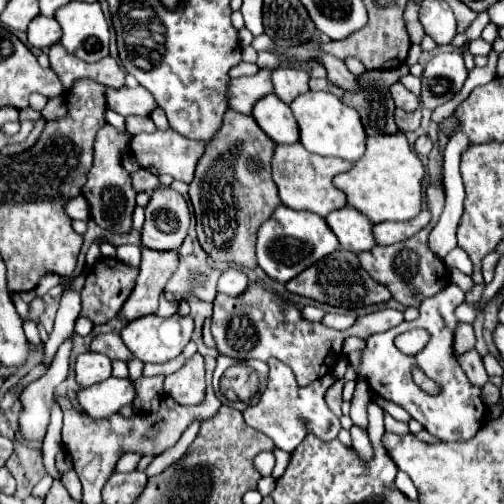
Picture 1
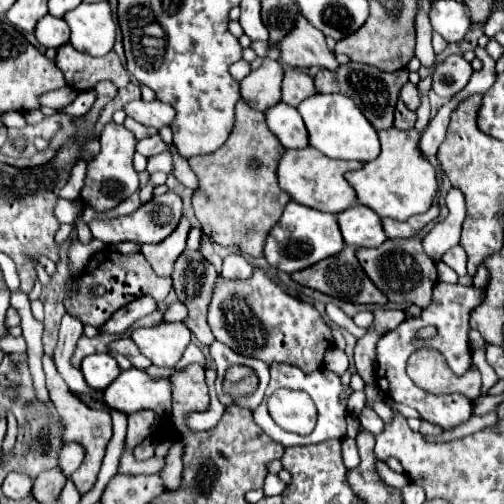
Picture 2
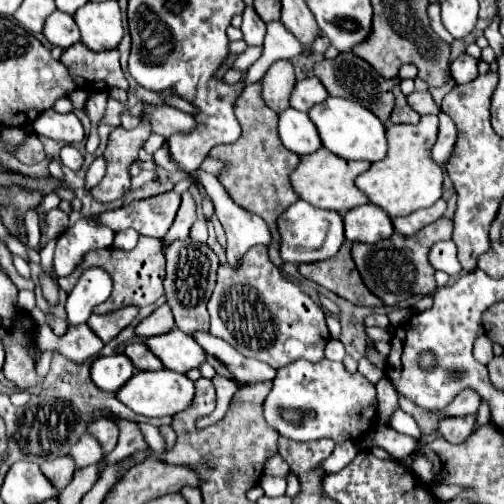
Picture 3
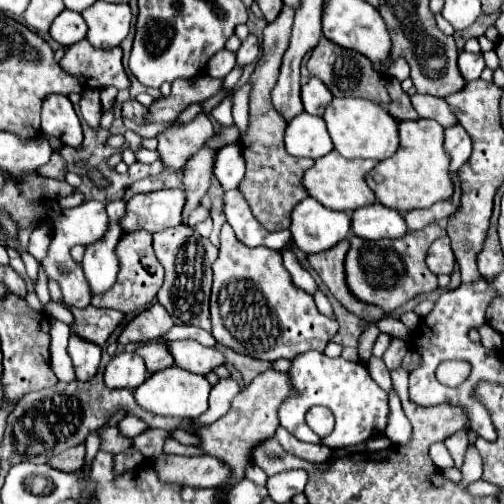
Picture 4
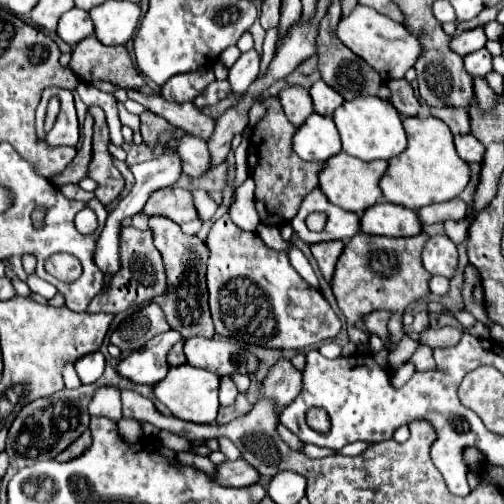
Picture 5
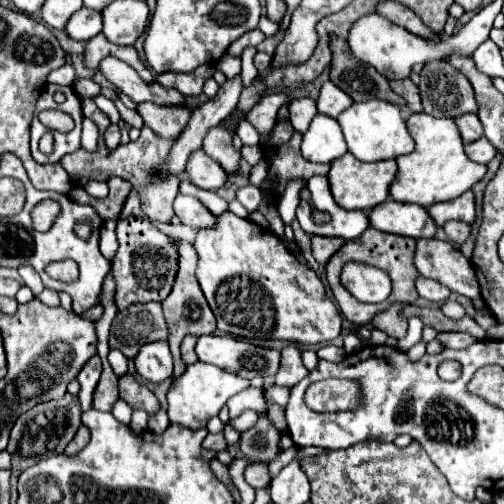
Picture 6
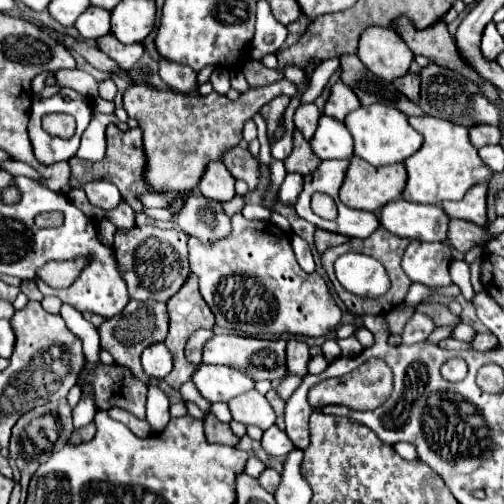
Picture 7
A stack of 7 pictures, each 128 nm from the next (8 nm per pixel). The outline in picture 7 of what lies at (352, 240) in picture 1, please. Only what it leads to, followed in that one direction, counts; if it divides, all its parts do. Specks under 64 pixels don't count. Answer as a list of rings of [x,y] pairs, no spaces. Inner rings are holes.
[[[400,198],[382,208],[380,222],[400,238],[444,242],[450,218],[438,204],[416,204]]]

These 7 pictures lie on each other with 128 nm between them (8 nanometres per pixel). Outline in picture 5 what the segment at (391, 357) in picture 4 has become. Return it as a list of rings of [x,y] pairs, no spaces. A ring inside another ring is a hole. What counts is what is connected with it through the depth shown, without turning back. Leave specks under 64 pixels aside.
[[[358,232],[348,240],[344,252],[336,262],[332,292],[348,324],[356,324],[374,310],[390,310],[391,317],[387,326],[391,344],[389,352],[402,336],[402,310],[428,294],[428,282],[432,276],[428,276],[428,272],[424,272],[424,266],[420,264],[420,252],[426,240],[426,232],[412,238],[368,236],[364,232]]]

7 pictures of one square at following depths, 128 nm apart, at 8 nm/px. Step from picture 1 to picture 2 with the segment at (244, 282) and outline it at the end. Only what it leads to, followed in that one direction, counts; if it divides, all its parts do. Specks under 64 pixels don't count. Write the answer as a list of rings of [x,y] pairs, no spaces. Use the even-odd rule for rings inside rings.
[[[234,252],[224,258],[224,266],[222,266],[220,274],[230,280],[236,280],[236,278],[246,280],[252,274],[252,266],[248,264],[248,260],[240,252]]]

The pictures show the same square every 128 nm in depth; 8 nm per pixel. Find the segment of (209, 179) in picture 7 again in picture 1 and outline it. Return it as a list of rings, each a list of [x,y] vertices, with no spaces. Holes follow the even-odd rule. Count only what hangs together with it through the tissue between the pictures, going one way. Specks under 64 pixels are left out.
[[[144,86],[120,88],[120,90],[108,88],[106,102],[108,102],[108,108],[112,108],[122,116],[132,116],[132,114],[150,116],[158,108],[154,96],[148,90],[144,90]]]

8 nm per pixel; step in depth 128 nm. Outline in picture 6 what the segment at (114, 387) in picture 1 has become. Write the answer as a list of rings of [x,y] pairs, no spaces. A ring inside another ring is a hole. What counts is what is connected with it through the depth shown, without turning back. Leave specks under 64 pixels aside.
[[[196,362],[192,366],[186,368],[186,372],[174,380],[170,392],[168,392],[168,416],[170,422],[176,424],[184,424],[188,428],[204,428],[206,422],[212,416],[218,416],[218,412],[222,410],[222,406],[228,402],[230,396],[242,392],[244,388],[248,388],[250,382],[240,378],[238,374],[226,372],[214,364],[206,364],[206,362]]]

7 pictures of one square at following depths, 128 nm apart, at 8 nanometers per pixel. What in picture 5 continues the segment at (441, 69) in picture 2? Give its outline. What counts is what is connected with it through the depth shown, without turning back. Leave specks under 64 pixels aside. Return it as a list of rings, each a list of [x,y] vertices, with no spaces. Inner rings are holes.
[[[482,48],[482,50],[474,52],[474,54],[468,54],[464,58],[464,68],[472,76],[486,76],[488,72],[494,70],[492,68],[492,54],[486,48]]]

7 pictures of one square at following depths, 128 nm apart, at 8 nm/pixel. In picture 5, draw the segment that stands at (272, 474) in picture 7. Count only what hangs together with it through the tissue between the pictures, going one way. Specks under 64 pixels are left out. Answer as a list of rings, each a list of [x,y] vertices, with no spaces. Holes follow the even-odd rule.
[[[242,458],[234,460],[234,462],[224,462],[218,466],[218,474],[214,476],[214,480],[218,484],[226,484],[226,486],[252,486],[256,482],[260,482],[260,474],[254,466],[250,466],[248,462],[244,462]]]

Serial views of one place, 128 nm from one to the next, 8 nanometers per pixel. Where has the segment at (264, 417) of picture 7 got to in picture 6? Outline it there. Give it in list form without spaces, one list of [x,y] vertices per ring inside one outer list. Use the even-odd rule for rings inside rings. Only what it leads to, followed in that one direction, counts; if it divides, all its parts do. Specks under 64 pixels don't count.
[[[252,386],[246,388],[244,392],[232,396],[226,406],[230,410],[230,418],[232,420],[238,418],[244,410],[254,410],[258,416],[264,416],[266,410],[268,410],[268,406],[264,402],[264,392],[258,390],[258,388],[252,388]]]

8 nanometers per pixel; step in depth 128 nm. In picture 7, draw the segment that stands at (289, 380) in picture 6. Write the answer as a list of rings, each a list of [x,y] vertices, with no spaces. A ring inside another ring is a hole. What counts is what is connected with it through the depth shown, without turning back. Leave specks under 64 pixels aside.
[[[288,340],[288,348],[286,348],[286,364],[288,364],[288,372],[296,374],[296,376],[306,376],[308,370],[308,344],[302,340]]]

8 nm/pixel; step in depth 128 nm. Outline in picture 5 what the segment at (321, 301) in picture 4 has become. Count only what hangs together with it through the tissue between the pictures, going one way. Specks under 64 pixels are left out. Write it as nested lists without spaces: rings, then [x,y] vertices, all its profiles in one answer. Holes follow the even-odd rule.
[[[290,242],[290,248],[288,248],[288,260],[290,260],[292,268],[294,268],[310,286],[318,288],[318,278],[316,278],[316,274],[314,274],[314,270],[312,270],[308,258],[306,258],[306,256],[302,254],[302,250],[300,250],[298,246],[294,246],[292,242]]]

